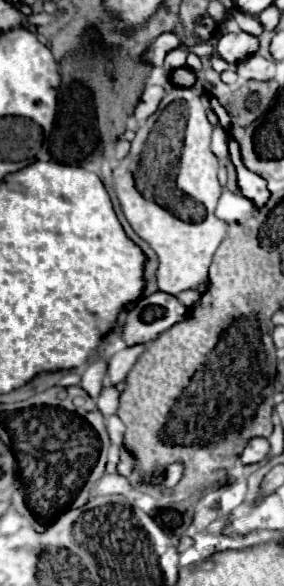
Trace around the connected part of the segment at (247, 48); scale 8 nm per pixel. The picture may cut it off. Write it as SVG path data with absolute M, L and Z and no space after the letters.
M232 32L232 34L222 34L218 40L218 56L226 60L228 64L238 64L246 60L250 54L258 50L260 42L256 36L246 34L246 32Z

